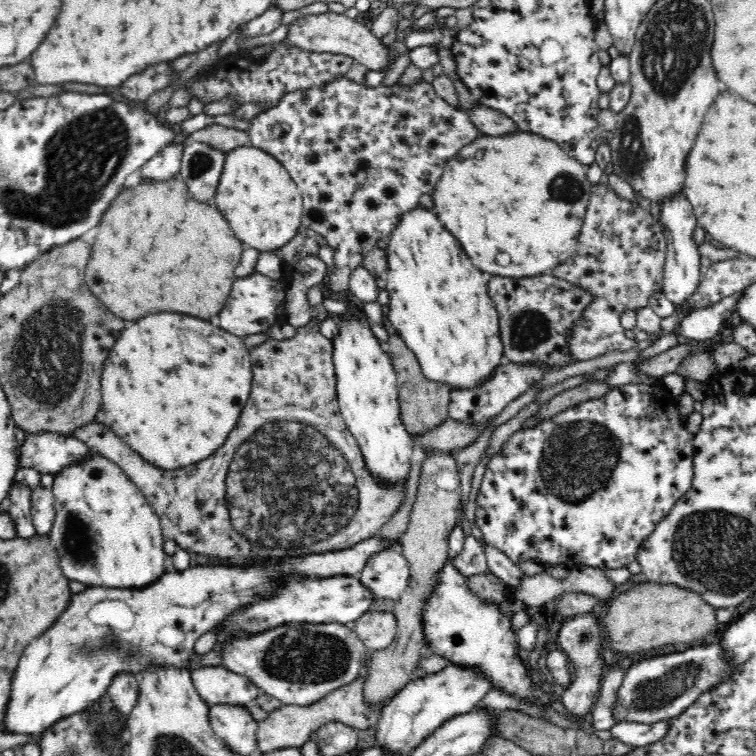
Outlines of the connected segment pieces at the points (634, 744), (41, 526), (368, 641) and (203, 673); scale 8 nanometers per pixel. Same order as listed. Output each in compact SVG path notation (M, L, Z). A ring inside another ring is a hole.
M622 721L617 722L609 731L611 738L630 746L630 748L638 748L652 744L656 740L662 740L668 732L668 723L660 721L647 725Z
M34 487L30 518L38 535L48 535L55 521L55 499L51 488Z
M366 611L352 622L353 632L371 651L379 651L390 646L395 640L396 619L387 611Z
M220 665L200 666L191 670L193 685L207 704L249 706L262 694L248 678Z

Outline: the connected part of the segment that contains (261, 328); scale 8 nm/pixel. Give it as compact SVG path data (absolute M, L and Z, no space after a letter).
M257 272L246 276L246 278L238 278L232 286L230 296L228 296L228 304L224 304L224 308L218 314L220 326L240 338L260 332L266 333L269 328L276 329L285 320L286 292L278 287L282 281L272 280L272 278Z

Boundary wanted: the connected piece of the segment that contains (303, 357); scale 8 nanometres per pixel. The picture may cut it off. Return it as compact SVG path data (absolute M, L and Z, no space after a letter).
M312 319L303 327L298 327L297 333L291 339L276 340L270 338L258 346L258 348L253 348L250 350L250 360L252 360L252 373L254 378L252 378L252 388L250 398L248 398L248 404L244 406L244 410L240 414L240 420L238 420L236 428L230 432L226 444L222 444L208 460L200 460L198 464L192 464L188 468L162 470L162 468L158 468L153 464L148 464L142 456L136 456L136 452L116 436L107 425L102 425L102 423L98 423L95 420L92 423L84 424L84 427L75 429L70 433L70 437L80 440L92 452L98 452L116 463L126 473L126 476L139 488L140 493L143 494L147 502L152 506L152 509L154 509L154 513L160 519L163 538L165 540L174 540L178 548L186 550L188 554L195 553L196 556L200 555L218 559L234 559L236 556L248 559L252 559L254 556L260 556L260 558L266 559L278 558L278 548L290 548L288 552L282 550L282 556L290 556L292 554L292 548L300 548L302 552L300 554L292 554L292 556L302 556L304 554L309 555L350 548L353 544L378 535L380 528L392 518L394 512L403 504L405 493L407 492L405 487L406 482L398 482L398 484L379 482L379 478L376 478L366 468L358 441L348 432L338 408L339 405L335 388L335 369L332 358L332 341L320 334L320 326L318 323L314 323Z

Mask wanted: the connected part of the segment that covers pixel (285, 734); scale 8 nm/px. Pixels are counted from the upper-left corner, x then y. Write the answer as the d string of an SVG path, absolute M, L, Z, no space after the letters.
M359 675L350 684L329 692L322 700L310 706L281 705L280 708L270 711L266 720L257 721L256 730L256 754L268 753L286 746L301 747L310 740L314 732L327 722L342 722L346 726L358 730L364 730L377 724L380 720L382 709L388 704L390 698L378 702L378 704L367 704L364 698L364 683L366 675Z

